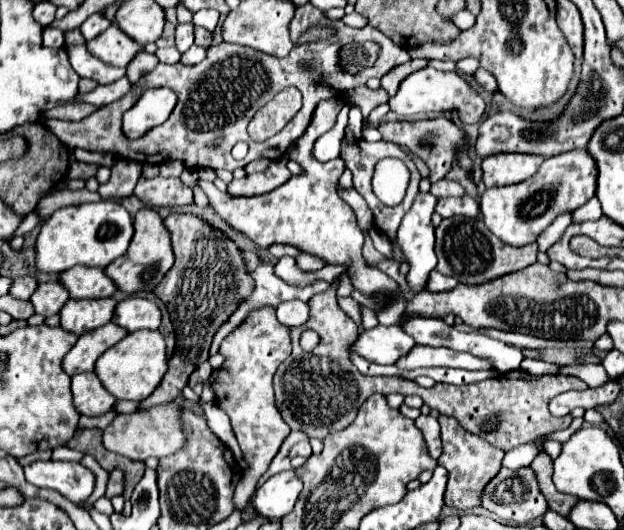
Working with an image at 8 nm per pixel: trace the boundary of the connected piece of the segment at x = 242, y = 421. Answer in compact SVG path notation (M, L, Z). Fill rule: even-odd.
M264 307L260 311L250 313L244 325L240 325L220 347L220 353L226 357L222 369L212 375L212 389L216 393L218 405L228 413L232 421L232 429L240 443L240 449L250 463L250 469L244 471L240 483L234 493L234 507L244 511L248 499L256 491L258 479L268 471L270 461L278 453L282 441L288 437L290 429L284 425L274 401L272 377L278 365L290 357L290 327L284 327L276 319L276 311L272 307Z

